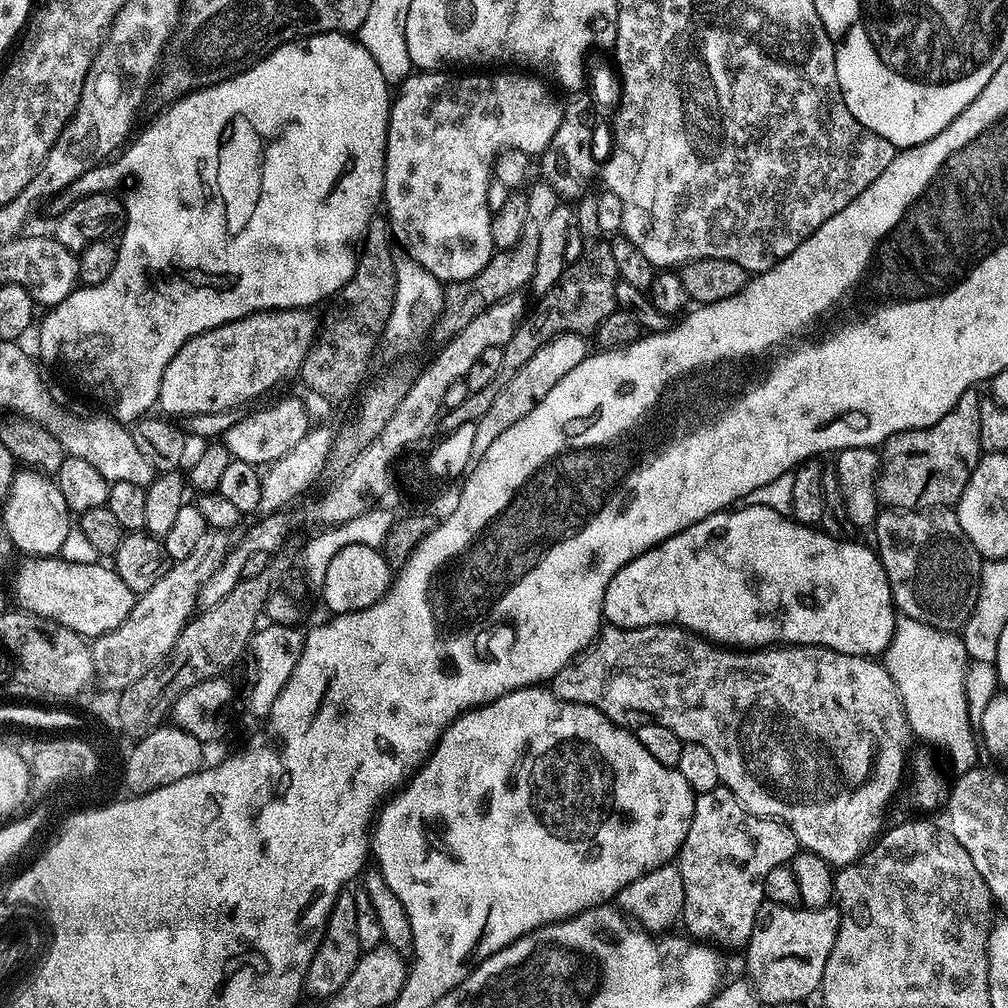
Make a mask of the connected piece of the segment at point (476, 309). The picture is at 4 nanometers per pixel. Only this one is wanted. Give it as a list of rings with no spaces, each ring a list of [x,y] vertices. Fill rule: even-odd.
[[[537,182],[532,189],[527,189],[528,197],[528,217],[526,226],[512,246],[503,250],[493,251],[490,262],[478,270],[472,278],[465,280],[453,280],[447,285],[444,294],[444,310],[440,314],[439,320],[434,325],[437,341],[443,342],[449,340],[470,318],[482,314],[490,306],[494,306],[500,300],[505,300],[508,296],[517,295],[520,288],[527,289],[532,283],[534,274],[534,262],[538,262],[538,238],[540,237],[540,227],[544,224],[544,219],[550,214],[554,214],[558,203],[556,191],[549,184]]]

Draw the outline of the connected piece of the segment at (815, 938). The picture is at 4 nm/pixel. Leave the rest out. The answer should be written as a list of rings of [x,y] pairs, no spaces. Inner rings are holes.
[[[775,902],[761,904],[746,945],[747,979],[761,1005],[790,1004],[819,989],[839,925],[840,909],[836,906],[806,908]]]

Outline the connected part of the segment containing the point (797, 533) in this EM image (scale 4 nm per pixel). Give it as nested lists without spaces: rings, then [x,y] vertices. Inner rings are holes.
[[[761,504],[736,506],[731,510],[716,512],[710,518],[702,518],[702,522],[694,522],[694,526],[666,538],[661,544],[656,544],[626,566],[622,566],[622,570],[618,570],[614,578],[610,578],[610,586],[606,586],[604,620],[613,628],[645,628],[651,624],[674,624],[703,636],[705,640],[710,640],[717,646],[731,646],[736,650],[811,644],[851,656],[876,658],[888,649],[896,629],[898,609],[892,603],[890,582],[886,578],[886,570],[879,555],[869,545],[868,549],[864,544],[851,544],[852,542],[848,538],[836,540],[819,527],[799,524],[791,515]]]

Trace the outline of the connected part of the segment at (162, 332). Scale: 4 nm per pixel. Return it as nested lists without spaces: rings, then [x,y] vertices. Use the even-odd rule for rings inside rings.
[[[315,32],[312,36],[292,40],[278,46],[257,64],[250,65],[245,72],[209,88],[200,88],[167,105],[161,111],[164,113],[111,161],[118,175],[128,176],[129,188],[129,192],[122,196],[127,215],[122,228],[124,248],[122,244],[122,254],[117,255],[114,270],[110,270],[102,282],[73,287],[65,300],[45,311],[48,313],[40,324],[39,359],[61,360],[94,395],[101,396],[112,407],[110,415],[113,420],[128,426],[157,407],[162,374],[170,358],[185,341],[231,320],[249,316],[251,312],[274,308],[311,309],[316,306],[312,304],[319,300],[327,296],[335,297],[346,282],[350,282],[356,269],[358,252],[355,247],[352,249],[352,243],[355,240],[357,243],[367,232],[368,223],[377,215],[384,198],[384,155],[388,145],[389,111],[390,86],[386,78],[382,78],[382,70],[378,70],[374,58],[370,58],[370,50],[366,50],[359,39],[343,32]]]

